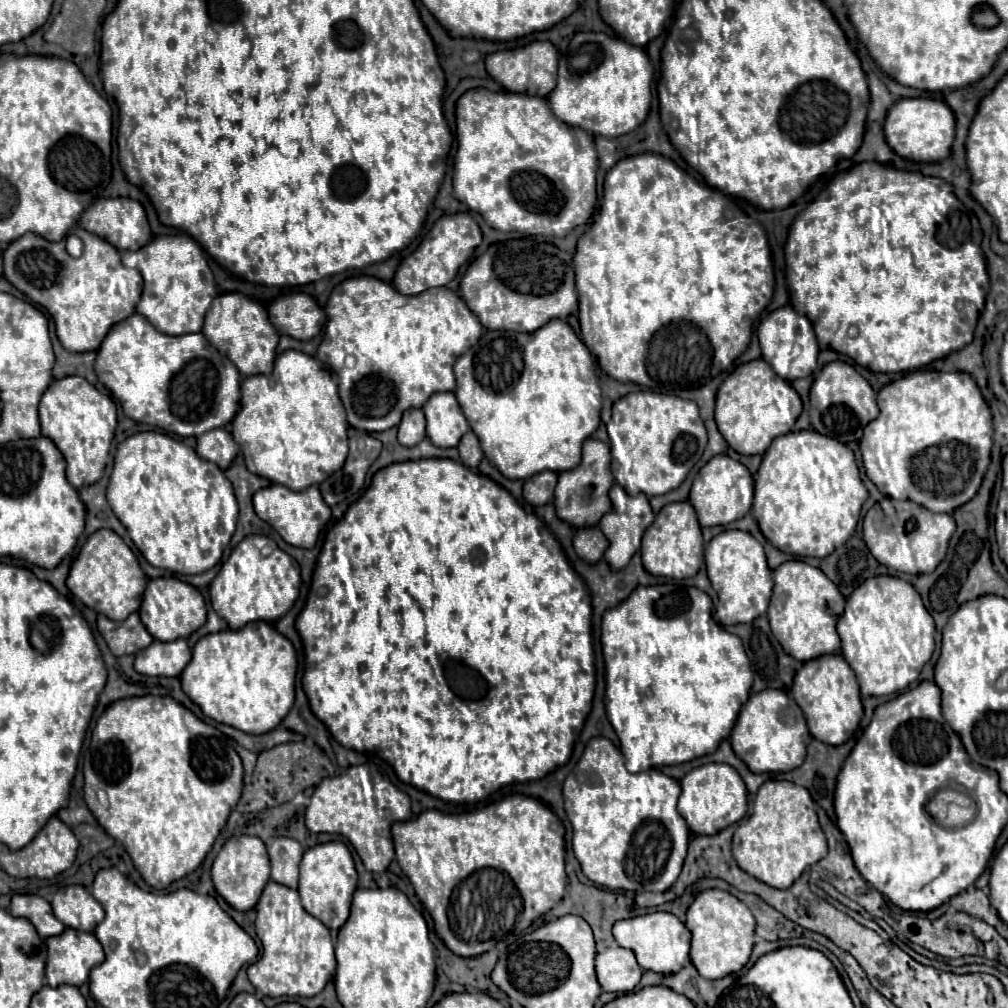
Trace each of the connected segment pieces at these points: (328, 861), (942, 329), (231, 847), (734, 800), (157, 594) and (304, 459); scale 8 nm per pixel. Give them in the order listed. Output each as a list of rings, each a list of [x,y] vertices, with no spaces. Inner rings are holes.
[[[330,841],[310,847],[300,861],[298,893],[304,909],[320,919],[328,929],[340,929],[350,915],[350,901],[356,891],[358,873],[350,849],[342,841]]]
[[[864,161],[860,165],[854,165],[848,171],[838,173],[830,181],[830,185],[824,189],[824,193],[816,201],[812,201],[794,219],[794,223],[788,231],[786,245],[784,245],[786,281],[788,281],[790,303],[798,313],[802,313],[804,317],[808,317],[812,321],[820,347],[846,353],[856,363],[860,363],[860,365],[864,365],[864,367],[868,367],[876,373],[914,371],[914,369],[920,369],[920,367],[924,367],[924,365],[928,365],[936,359],[946,357],[952,351],[962,349],[964,345],[968,345],[972,341],[972,333],[974,333],[976,321],[978,321],[984,309],[986,291],[988,291],[988,285],[990,285],[988,273],[986,273],[986,263],[984,263],[982,249],[980,249],[980,241],[982,241],[980,225],[962,225],[962,219],[966,219],[968,209],[964,205],[960,205],[960,201],[956,199],[954,189],[948,181],[944,181],[940,177],[926,177],[922,173],[902,171],[902,169],[896,169],[896,167],[878,163],[878,161]],[[852,325],[858,331],[850,331]]]
[[[252,835],[230,837],[216,855],[212,865],[212,881],[216,891],[238,911],[248,911],[258,903],[260,893],[268,879],[270,879],[270,859],[266,853],[266,845]]]
[[[708,763],[696,767],[680,779],[680,787],[682,793],[678,799],[678,813],[696,835],[714,835],[746,815],[746,785],[742,785],[742,777],[738,777],[730,765]]]
[[[158,577],[158,579],[148,581],[148,587],[144,591],[144,601],[138,613],[148,633],[154,639],[174,641],[180,637],[188,637],[192,631],[196,631],[198,627],[206,623],[206,601],[196,587],[176,577]]]
[[[288,349],[276,357],[270,375],[242,379],[240,409],[230,423],[248,471],[286,485],[306,489],[336,473],[348,455],[348,421],[338,397],[334,373],[316,357]]]

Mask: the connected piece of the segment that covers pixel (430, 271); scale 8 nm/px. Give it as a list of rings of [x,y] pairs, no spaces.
[[[470,213],[442,215],[430,229],[428,237],[420,243],[420,247],[408,259],[404,259],[404,263],[394,275],[394,287],[404,295],[418,295],[430,287],[450,283],[456,277],[460,265],[470,259],[480,241],[482,241],[480,227]]]

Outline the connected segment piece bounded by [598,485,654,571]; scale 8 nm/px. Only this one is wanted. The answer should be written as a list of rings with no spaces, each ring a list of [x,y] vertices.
[[[612,485],[608,495],[610,495],[614,511],[606,513],[606,517],[602,517],[602,521],[598,523],[602,533],[608,539],[608,549],[604,551],[604,561],[610,565],[612,571],[622,571],[628,565],[628,561],[632,559],[632,555],[640,549],[642,533],[654,521],[654,511],[652,511],[652,507],[648,503],[648,497],[644,493],[640,493],[636,497],[630,497],[630,495],[624,493],[624,489],[620,485]]]

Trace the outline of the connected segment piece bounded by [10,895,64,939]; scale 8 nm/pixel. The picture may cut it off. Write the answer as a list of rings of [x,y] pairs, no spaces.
[[[14,895],[10,901],[10,913],[14,917],[26,917],[42,939],[64,931],[64,925],[54,917],[50,903],[40,895]]]

